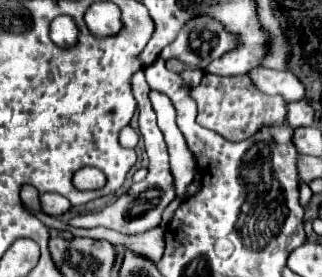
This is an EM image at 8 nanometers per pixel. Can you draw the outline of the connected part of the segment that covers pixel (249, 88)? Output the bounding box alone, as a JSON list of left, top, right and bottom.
[189,74,287,142]

